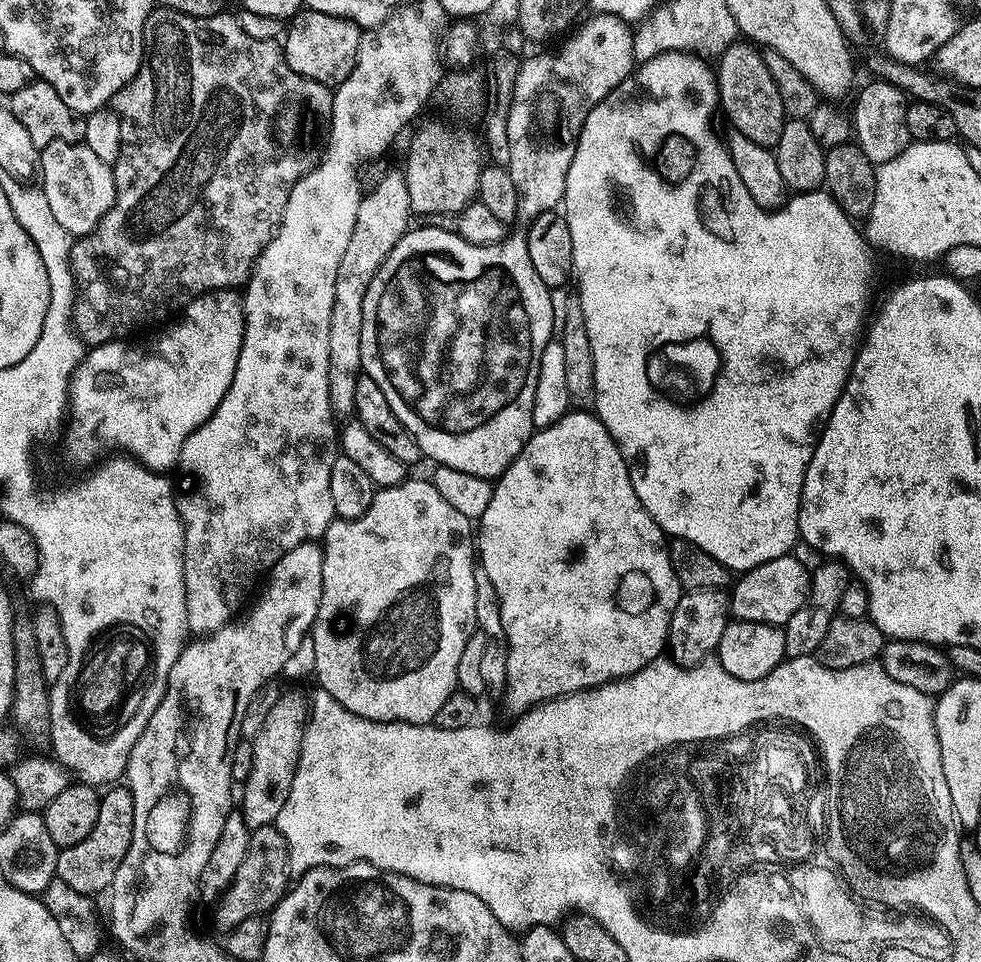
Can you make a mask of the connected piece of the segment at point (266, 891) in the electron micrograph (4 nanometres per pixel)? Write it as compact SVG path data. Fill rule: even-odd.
M274 826L254 828L251 833L248 858L238 874L234 874L234 882L216 906L216 924L220 930L238 926L238 922L246 922L246 918L263 917L271 913L290 887L286 838L282 838L282 834Z

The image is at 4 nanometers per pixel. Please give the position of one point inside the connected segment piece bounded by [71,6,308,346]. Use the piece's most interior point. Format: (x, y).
(197, 200)

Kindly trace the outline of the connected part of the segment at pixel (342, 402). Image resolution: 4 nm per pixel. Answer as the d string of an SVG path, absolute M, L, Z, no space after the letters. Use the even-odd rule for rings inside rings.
M385 171L378 186L367 189L361 195L358 206L358 218L354 222L354 234L350 234L350 243L346 245L346 254L342 254L342 262L338 262L338 279L334 281L334 310L330 314L330 400L333 413L351 413L354 409L354 386L357 376L361 375L360 335L362 334L362 302L370 282L374 282L374 274L382 266L382 262L394 250L396 243L409 231L408 216L412 212L410 194L406 190L406 178L403 171Z

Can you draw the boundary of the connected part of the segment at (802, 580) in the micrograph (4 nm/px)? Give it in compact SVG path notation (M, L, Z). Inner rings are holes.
M789 554L782 558L774 558L770 562L762 562L762 566L754 566L737 580L730 588L731 615L746 622L783 626L790 618L794 618L794 614L798 614L798 610L802 610L812 577L805 567Z

